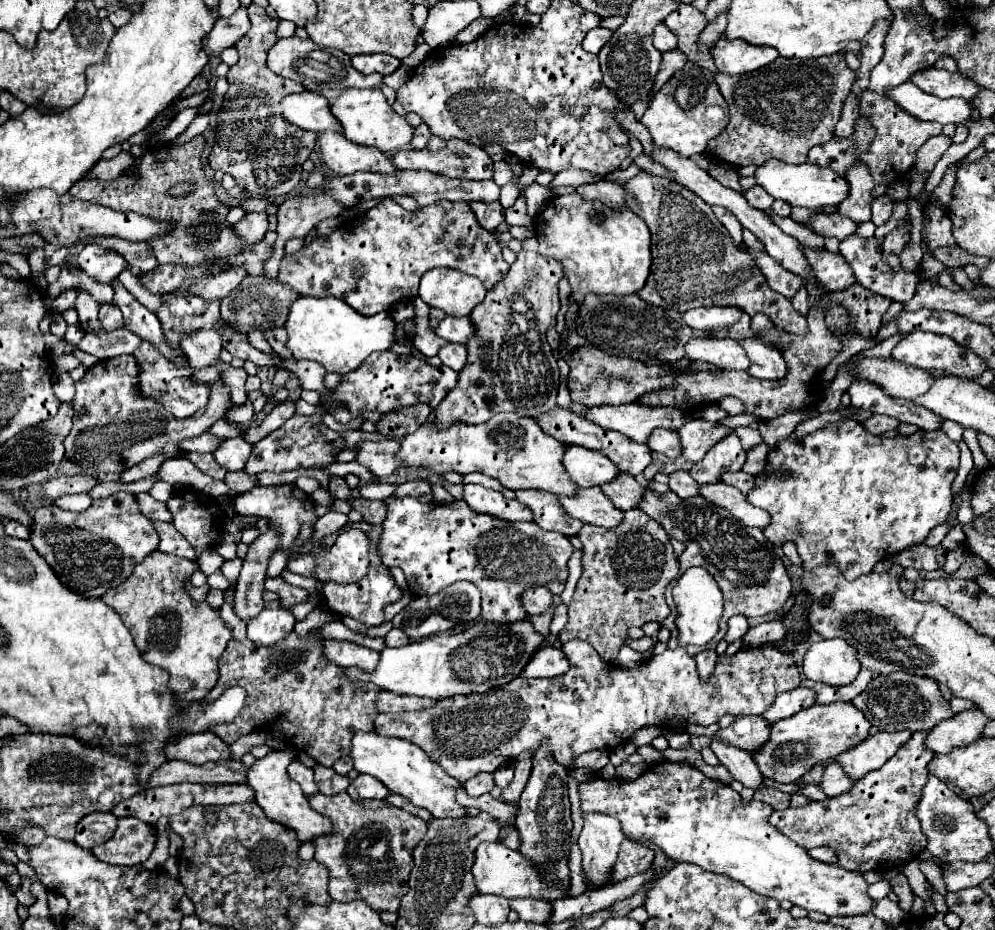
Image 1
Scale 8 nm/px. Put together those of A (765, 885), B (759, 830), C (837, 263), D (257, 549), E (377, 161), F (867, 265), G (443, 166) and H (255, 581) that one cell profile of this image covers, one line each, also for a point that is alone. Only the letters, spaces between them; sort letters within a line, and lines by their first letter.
A B
C
D H
E
F
G

